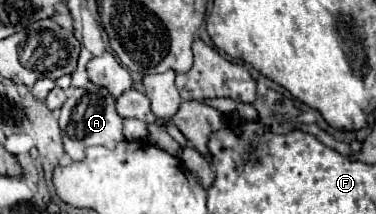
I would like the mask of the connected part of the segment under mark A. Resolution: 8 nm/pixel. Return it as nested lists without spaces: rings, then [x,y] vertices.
[[[93,84],[89,88],[73,88],[67,102],[61,106],[59,128],[65,152],[71,160],[81,160],[87,146],[101,144],[105,148],[113,148],[123,140],[123,118],[115,110],[115,98],[103,86]]]

